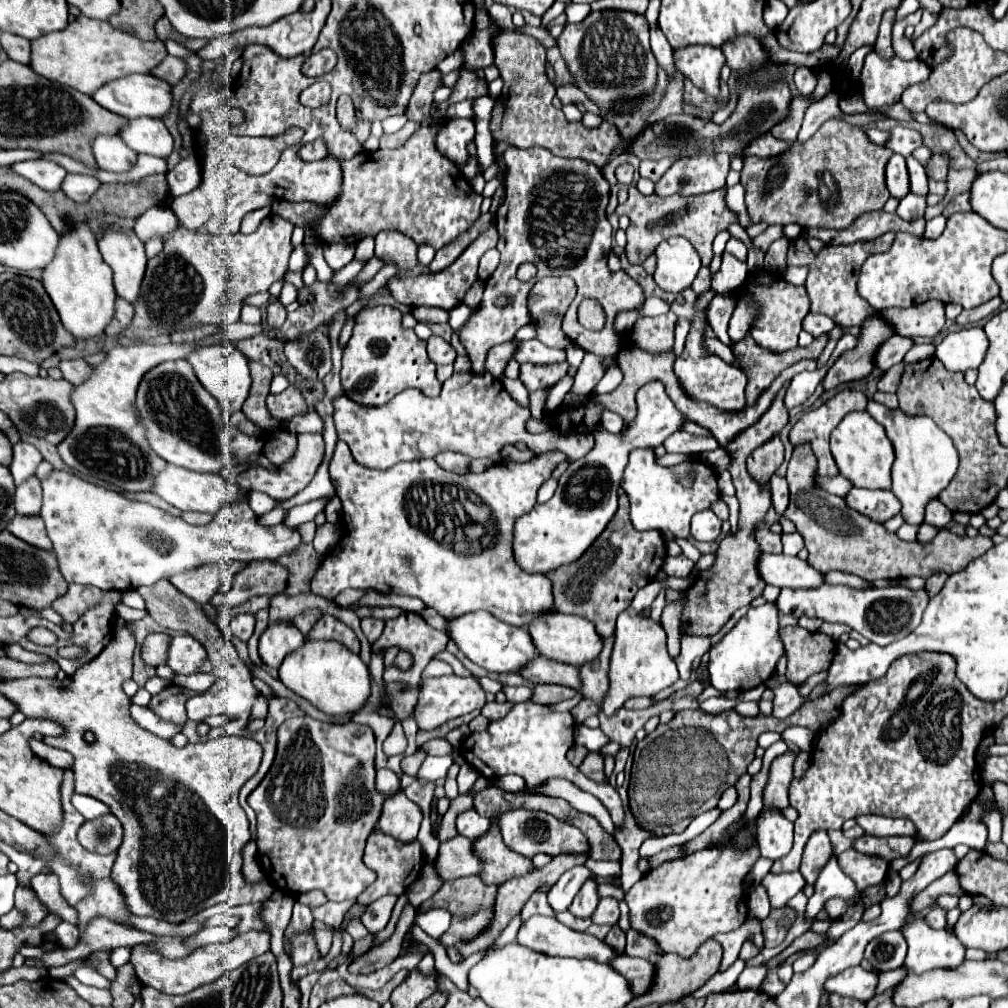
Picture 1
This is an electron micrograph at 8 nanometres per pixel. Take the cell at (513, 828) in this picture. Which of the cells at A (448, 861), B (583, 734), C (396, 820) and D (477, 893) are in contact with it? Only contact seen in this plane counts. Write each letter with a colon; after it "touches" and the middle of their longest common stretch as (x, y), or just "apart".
A: apart
B: apart
C: apart
D: apart

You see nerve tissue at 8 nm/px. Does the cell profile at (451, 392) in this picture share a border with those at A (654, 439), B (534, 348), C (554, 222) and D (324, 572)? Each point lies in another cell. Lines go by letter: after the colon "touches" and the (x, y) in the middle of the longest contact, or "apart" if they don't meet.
A: touches (588, 452)
B: apart
C: touches (477, 373)
D: touches (379, 469)

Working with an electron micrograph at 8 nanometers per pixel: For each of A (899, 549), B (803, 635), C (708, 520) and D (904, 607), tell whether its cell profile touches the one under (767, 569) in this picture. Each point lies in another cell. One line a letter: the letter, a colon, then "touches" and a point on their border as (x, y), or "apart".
A: touches (813, 567)
B: apart
C: apart
D: touches (802, 588)

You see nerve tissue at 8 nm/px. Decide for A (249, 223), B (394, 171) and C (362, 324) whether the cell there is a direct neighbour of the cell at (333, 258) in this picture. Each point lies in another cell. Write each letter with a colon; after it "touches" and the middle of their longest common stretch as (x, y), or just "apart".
A: apart
B: touches (340, 242)
C: apart

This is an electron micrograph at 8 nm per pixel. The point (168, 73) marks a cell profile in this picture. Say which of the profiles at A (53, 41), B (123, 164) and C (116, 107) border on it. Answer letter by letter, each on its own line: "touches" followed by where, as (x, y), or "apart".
A: touches (158, 64)
B: apart
C: touches (161, 78)

